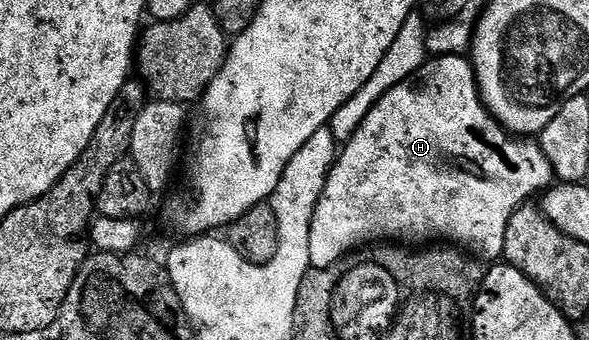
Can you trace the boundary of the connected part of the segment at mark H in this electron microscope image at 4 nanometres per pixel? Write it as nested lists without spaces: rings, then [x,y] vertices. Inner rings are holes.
[[[460,54],[451,56],[430,57],[424,66],[419,68],[407,80],[403,80],[391,92],[382,96],[367,112],[361,127],[351,136],[351,140],[344,143],[343,149],[337,155],[337,162],[325,181],[323,192],[317,197],[317,206],[313,210],[311,220],[311,267],[322,270],[334,266],[346,256],[354,253],[358,248],[368,247],[370,244],[437,244],[440,238],[446,238],[446,243],[457,248],[464,248],[474,259],[484,260],[493,264],[505,253],[505,229],[511,216],[520,206],[526,205],[529,198],[540,195],[554,185],[555,175],[547,156],[542,152],[536,141],[526,140],[521,136],[514,136],[505,127],[498,124],[496,118],[481,101],[481,93],[477,90],[477,77],[473,75],[473,66],[468,57]]]

